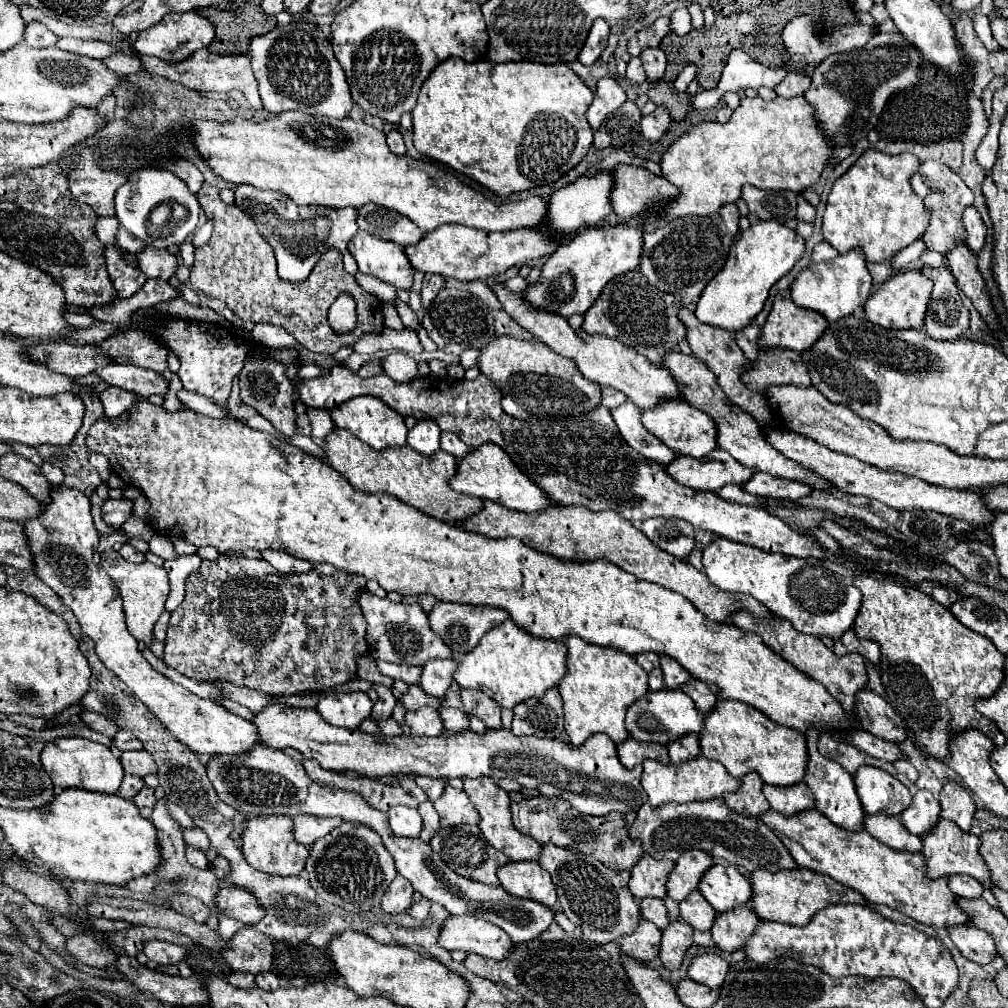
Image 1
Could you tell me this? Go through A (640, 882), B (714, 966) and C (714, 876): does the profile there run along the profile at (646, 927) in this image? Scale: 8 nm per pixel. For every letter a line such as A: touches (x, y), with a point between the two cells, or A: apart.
A: apart
B: apart
C: apart

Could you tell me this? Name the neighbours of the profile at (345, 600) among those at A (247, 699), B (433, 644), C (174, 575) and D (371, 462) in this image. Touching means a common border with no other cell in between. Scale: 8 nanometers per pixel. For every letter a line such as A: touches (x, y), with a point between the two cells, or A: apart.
A: touches (247, 688)
B: touches (363, 618)
C: touches (185, 586)
D: apart

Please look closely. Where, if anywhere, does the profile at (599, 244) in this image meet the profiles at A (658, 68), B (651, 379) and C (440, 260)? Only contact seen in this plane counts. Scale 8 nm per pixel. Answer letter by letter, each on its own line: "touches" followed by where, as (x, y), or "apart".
A: apart
B: touches (542, 310)
C: touches (553, 251)

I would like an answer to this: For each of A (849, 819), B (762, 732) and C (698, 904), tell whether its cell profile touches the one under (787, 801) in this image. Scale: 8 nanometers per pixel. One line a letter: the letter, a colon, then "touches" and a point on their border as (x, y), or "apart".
A: touches (811, 792)
B: touches (783, 786)
C: apart

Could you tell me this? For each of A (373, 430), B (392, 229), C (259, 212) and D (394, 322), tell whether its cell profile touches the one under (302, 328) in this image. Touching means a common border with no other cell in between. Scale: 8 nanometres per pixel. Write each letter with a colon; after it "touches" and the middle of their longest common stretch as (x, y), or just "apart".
A: apart
B: apart
C: touches (275, 253)
D: touches (383, 315)

